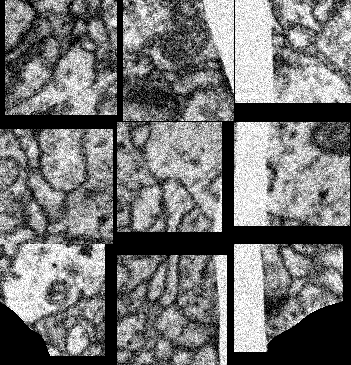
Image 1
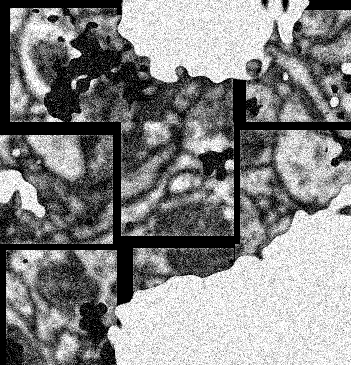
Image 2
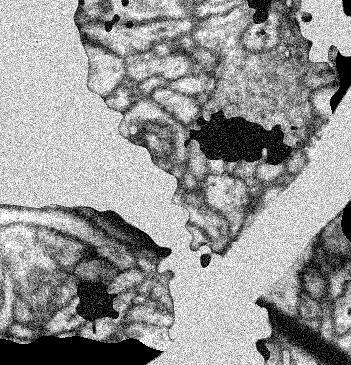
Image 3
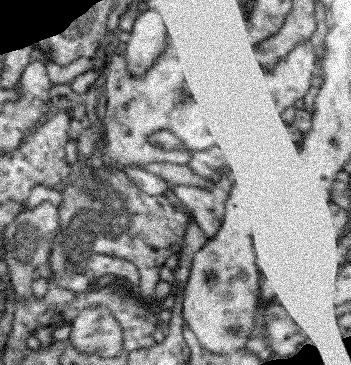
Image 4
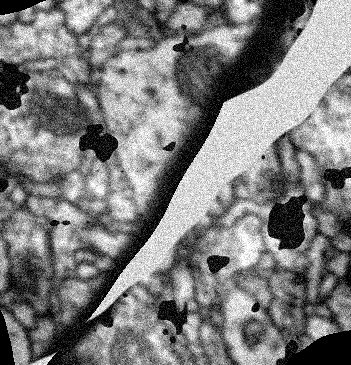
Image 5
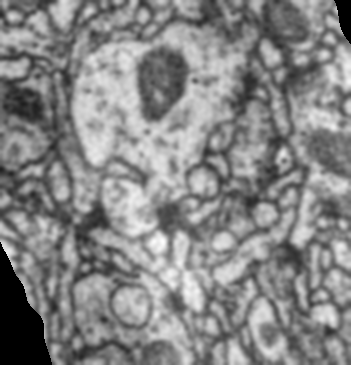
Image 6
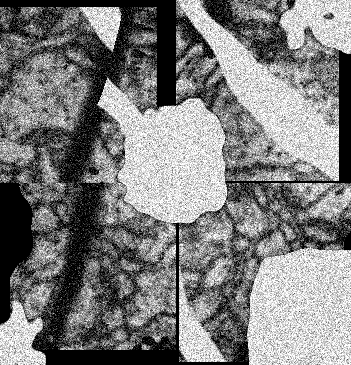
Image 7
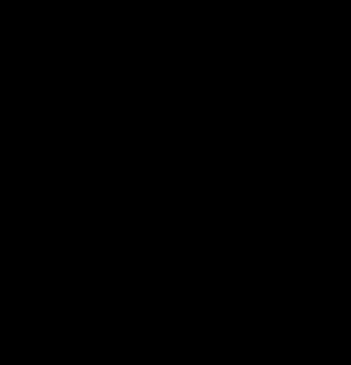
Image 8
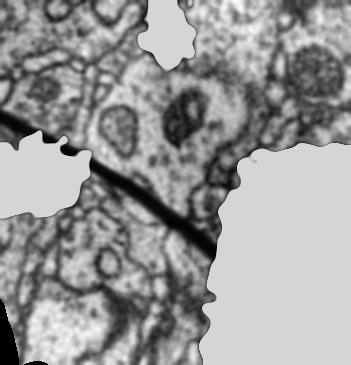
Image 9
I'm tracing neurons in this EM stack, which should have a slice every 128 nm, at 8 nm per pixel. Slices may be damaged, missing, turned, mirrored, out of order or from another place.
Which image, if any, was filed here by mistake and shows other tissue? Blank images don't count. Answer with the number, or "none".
3

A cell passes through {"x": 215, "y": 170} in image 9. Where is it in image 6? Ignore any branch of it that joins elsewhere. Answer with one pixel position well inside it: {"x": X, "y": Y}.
{"x": 219, "y": 162}

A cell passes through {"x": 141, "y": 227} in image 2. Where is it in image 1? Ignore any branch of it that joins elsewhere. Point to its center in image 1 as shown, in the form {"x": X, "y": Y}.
{"x": 107, "y": 209}

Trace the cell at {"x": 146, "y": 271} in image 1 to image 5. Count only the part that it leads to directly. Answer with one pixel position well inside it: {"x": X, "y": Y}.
{"x": 256, "y": 286}

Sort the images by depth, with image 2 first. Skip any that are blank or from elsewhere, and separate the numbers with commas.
2, 4, 1, 7, 5, 6, 9

